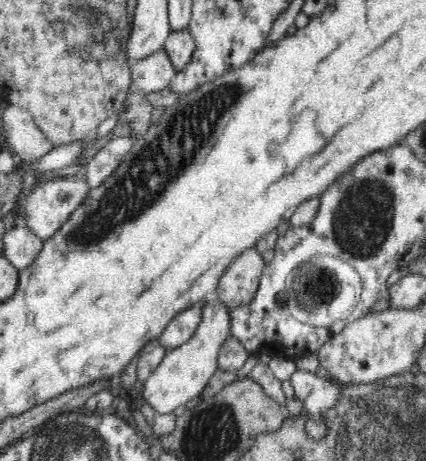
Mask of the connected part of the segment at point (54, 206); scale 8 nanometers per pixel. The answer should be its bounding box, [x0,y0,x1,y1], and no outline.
[24,179,91,241]

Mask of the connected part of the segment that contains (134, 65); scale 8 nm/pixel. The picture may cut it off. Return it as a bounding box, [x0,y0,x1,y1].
[130,48,176,95]

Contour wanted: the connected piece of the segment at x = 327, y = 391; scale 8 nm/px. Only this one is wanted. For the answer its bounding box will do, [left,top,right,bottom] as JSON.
[290,370,343,415]

